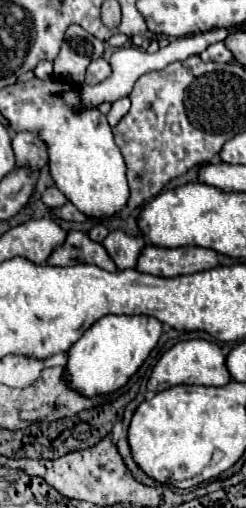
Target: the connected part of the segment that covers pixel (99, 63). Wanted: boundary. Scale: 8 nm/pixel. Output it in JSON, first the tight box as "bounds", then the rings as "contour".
{"bounds":[84,58,110,86],"contour":[[[96,58],[90,62],[90,66],[86,68],[86,78],[84,82],[88,86],[94,86],[94,84],[100,84],[102,80],[106,80],[110,76],[110,64],[104,60],[104,58]]]}

